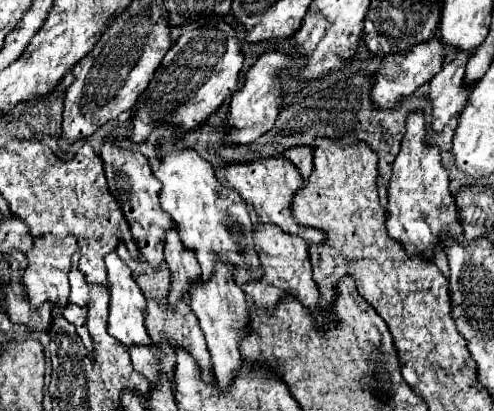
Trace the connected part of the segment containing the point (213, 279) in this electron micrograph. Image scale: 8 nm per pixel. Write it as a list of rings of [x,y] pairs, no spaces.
[[[218,260],[214,266],[214,274],[208,280],[200,278],[198,282],[190,284],[190,296],[192,296],[192,300],[190,300],[192,312],[200,320],[200,328],[208,342],[216,380],[222,388],[226,388],[242,364],[240,350],[238,350],[238,338],[242,338],[242,330],[246,330],[246,314],[248,314],[246,294],[234,282],[230,266]]]

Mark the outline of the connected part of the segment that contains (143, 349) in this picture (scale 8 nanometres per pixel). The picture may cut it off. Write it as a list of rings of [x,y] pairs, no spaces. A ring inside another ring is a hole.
[[[164,340],[160,344],[146,344],[146,346],[130,346],[128,348],[132,356],[132,366],[148,378],[150,384],[158,382],[158,372],[166,372],[166,376],[172,380],[174,370],[174,350]]]

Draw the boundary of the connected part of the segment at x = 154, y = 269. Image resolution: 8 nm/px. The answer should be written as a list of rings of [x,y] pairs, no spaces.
[[[122,240],[116,248],[118,256],[130,266],[130,270],[134,270],[134,278],[138,282],[138,286],[142,288],[142,292],[146,294],[146,298],[156,298],[158,302],[166,302],[168,296],[168,288],[170,288],[170,270],[166,266],[166,262],[162,262],[162,266],[150,266],[142,256],[132,258],[130,252],[126,250],[126,242]]]

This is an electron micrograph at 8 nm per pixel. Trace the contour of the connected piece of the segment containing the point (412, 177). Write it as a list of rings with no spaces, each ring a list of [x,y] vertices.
[[[410,112],[406,118],[406,134],[402,138],[400,152],[392,164],[392,178],[388,184],[388,212],[386,230],[392,238],[404,244],[410,256],[422,254],[432,260],[432,252],[438,240],[444,236],[462,238],[462,224],[458,218],[456,202],[448,188],[448,170],[442,164],[438,146],[426,142],[426,120],[424,112]]]

